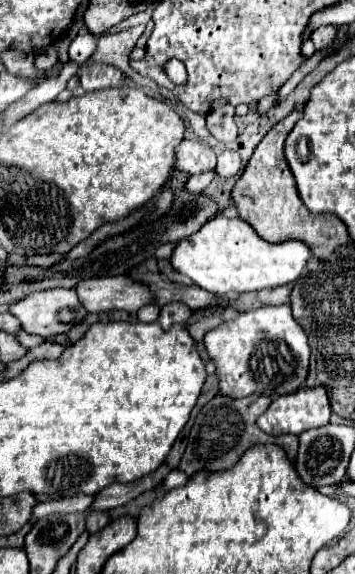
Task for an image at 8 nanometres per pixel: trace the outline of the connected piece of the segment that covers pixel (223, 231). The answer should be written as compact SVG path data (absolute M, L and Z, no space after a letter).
M224 215L204 223L192 237L176 243L170 263L172 267L190 277L198 287L214 294L242 294L275 288L292 283L300 277L310 249L302 241L268 243L240 217L228 219Z

